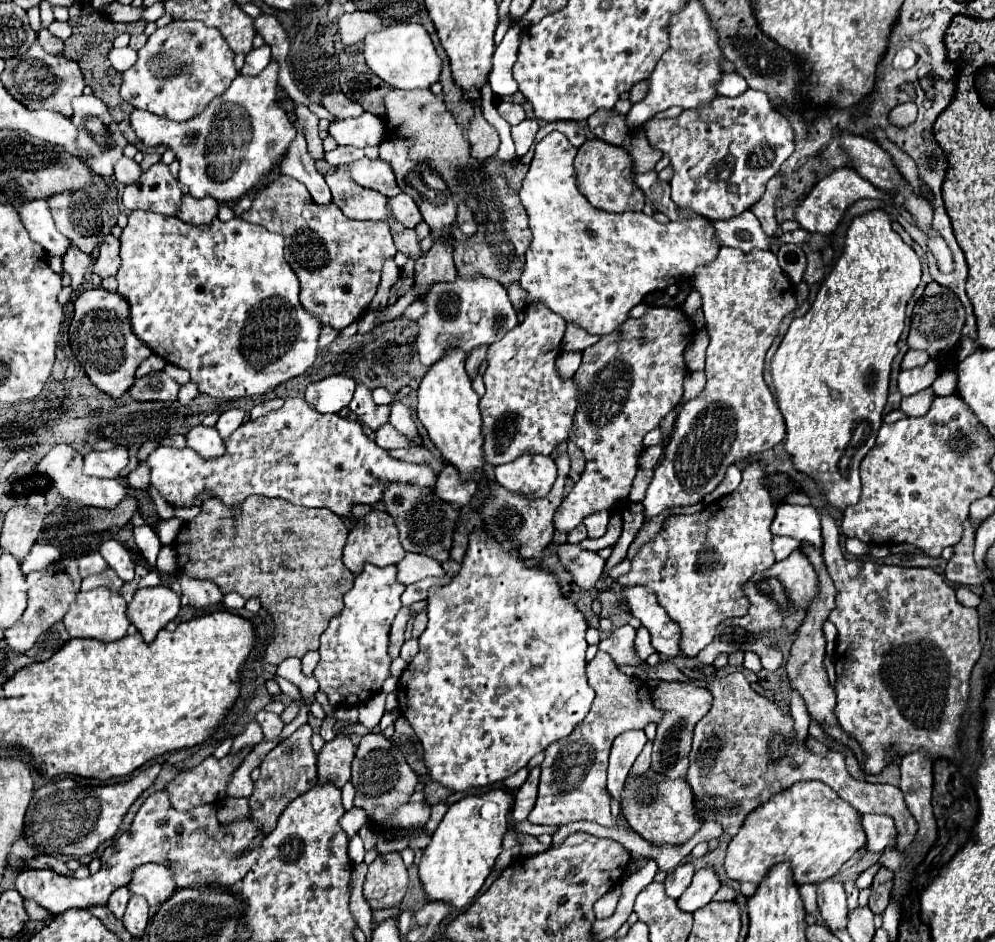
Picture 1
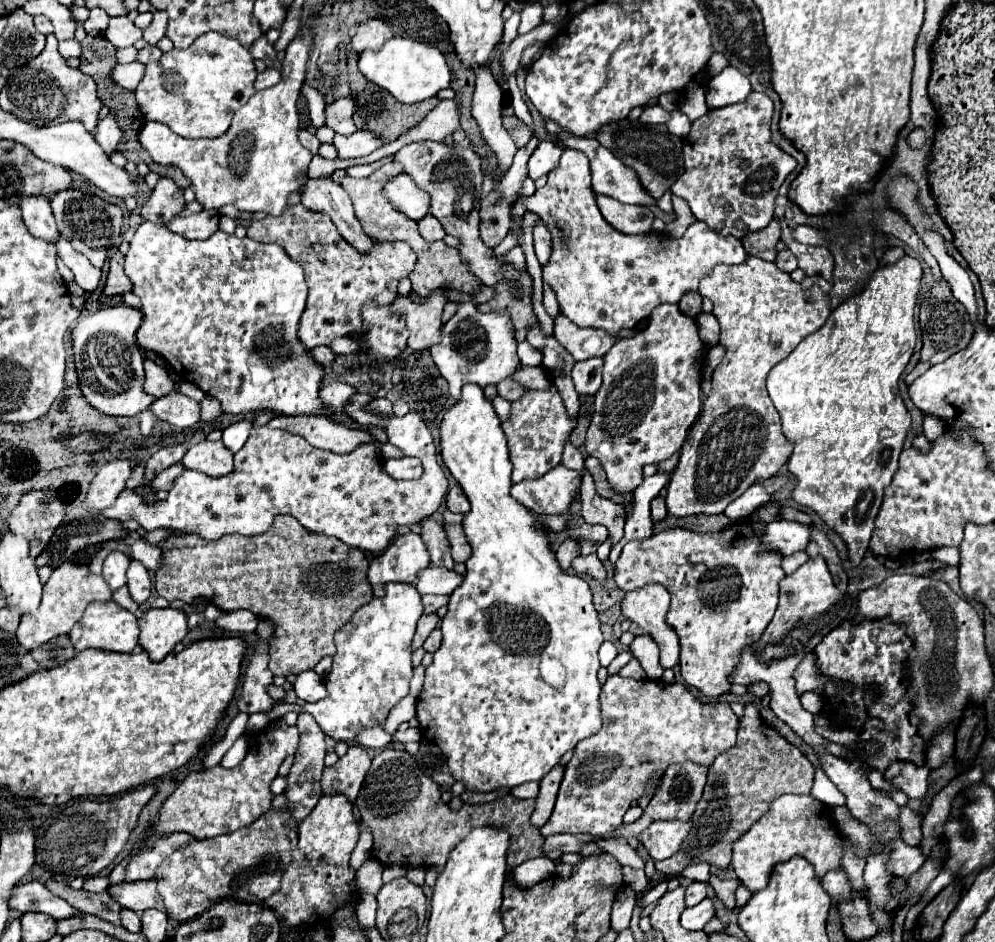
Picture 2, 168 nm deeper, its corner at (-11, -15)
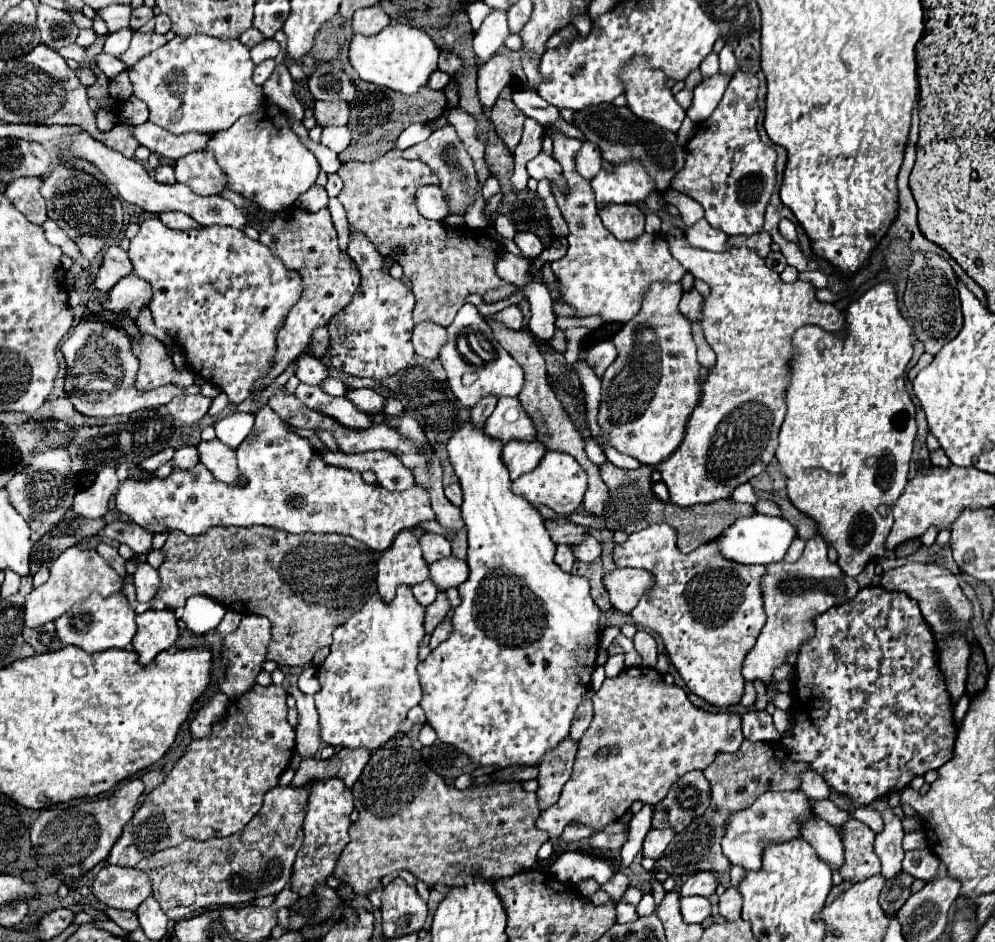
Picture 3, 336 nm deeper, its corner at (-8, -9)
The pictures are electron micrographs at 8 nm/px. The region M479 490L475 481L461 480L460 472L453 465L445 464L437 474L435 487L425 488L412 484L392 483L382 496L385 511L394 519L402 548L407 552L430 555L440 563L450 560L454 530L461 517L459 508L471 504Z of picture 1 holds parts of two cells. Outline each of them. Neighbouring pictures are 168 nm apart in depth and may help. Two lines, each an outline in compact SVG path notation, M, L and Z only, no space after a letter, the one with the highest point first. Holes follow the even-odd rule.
M445 464L433 487L434 493L442 501L452 504L454 508L471 504L471 500L479 490L475 481L461 480L460 472L453 465Z
M392 483L387 487L382 496L382 503L386 507L386 513L394 519L400 543L405 551L430 555L440 563L451 559L454 530L461 517L459 508L439 499L433 488L404 483Z

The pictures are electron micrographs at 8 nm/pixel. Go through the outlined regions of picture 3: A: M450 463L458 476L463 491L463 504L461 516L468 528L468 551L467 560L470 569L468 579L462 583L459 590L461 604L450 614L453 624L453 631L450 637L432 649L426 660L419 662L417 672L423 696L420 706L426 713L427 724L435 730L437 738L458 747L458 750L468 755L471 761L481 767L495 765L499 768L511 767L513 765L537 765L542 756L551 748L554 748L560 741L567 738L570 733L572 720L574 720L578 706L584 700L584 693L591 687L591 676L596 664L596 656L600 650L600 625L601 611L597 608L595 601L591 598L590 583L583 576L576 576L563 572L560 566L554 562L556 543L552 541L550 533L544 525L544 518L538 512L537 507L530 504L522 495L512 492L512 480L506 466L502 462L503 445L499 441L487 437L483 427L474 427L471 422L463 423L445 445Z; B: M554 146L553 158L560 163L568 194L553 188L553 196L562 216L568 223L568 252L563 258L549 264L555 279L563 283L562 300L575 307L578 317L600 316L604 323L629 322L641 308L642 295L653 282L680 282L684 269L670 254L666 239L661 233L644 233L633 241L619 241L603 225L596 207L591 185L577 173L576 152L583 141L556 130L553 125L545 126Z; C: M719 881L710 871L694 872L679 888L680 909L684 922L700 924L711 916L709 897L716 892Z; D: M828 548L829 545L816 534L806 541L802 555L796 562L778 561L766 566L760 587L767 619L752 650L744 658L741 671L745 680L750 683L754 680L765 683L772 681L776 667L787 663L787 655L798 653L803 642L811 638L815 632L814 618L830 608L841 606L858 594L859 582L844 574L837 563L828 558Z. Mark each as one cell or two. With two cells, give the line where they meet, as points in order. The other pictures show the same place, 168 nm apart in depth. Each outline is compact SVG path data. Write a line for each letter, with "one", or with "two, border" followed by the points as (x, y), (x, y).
A: one
B: one
C: two, border (681, 896), (696, 894), (708, 898)
D: one

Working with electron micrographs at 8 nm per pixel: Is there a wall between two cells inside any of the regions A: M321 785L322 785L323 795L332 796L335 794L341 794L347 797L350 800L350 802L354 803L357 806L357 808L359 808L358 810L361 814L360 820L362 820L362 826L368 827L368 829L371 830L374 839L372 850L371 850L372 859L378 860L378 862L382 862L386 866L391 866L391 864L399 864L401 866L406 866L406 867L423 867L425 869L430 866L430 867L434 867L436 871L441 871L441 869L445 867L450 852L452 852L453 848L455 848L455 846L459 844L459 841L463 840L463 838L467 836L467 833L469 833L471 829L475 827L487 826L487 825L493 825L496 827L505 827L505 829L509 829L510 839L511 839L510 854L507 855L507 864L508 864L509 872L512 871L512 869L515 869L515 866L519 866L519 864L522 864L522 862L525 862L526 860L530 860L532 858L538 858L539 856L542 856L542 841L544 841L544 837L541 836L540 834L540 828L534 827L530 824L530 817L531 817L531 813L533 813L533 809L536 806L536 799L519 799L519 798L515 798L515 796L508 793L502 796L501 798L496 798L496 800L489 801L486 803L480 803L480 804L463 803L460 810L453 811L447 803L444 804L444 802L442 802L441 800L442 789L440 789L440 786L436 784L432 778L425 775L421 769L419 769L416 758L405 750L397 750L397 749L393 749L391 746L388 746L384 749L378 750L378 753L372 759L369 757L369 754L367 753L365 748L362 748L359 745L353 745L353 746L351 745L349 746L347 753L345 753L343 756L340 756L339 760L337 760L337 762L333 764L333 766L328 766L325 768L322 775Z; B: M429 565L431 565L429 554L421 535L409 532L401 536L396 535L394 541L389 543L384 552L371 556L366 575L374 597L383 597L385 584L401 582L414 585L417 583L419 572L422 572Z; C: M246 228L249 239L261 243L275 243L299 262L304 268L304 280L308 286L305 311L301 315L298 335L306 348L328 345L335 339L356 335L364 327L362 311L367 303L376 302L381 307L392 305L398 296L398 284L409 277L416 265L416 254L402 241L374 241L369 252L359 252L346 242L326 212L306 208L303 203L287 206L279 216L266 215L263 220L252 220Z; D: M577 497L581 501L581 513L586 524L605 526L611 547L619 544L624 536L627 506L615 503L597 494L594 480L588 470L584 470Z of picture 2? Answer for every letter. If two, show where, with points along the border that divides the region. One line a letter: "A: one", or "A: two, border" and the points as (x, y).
A: two, border (372, 759), (363, 781), (354, 802)
B: one
C: one
D: one

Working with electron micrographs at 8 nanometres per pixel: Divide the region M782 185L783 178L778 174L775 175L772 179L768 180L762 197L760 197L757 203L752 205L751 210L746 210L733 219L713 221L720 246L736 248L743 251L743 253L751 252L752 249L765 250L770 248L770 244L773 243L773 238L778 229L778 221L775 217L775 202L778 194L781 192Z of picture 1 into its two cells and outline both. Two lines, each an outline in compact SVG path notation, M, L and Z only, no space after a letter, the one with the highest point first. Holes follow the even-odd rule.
M777 174L772 177L772 179L768 180L760 200L754 203L751 208L752 213L760 221L762 230L768 234L768 237L774 238L778 229L778 221L775 217L775 202L778 194L781 192L782 185L783 178L780 175Z
M746 210L733 219L713 221L720 246L736 248L743 253L752 249L768 249L773 237L764 233L760 221L751 210Z

